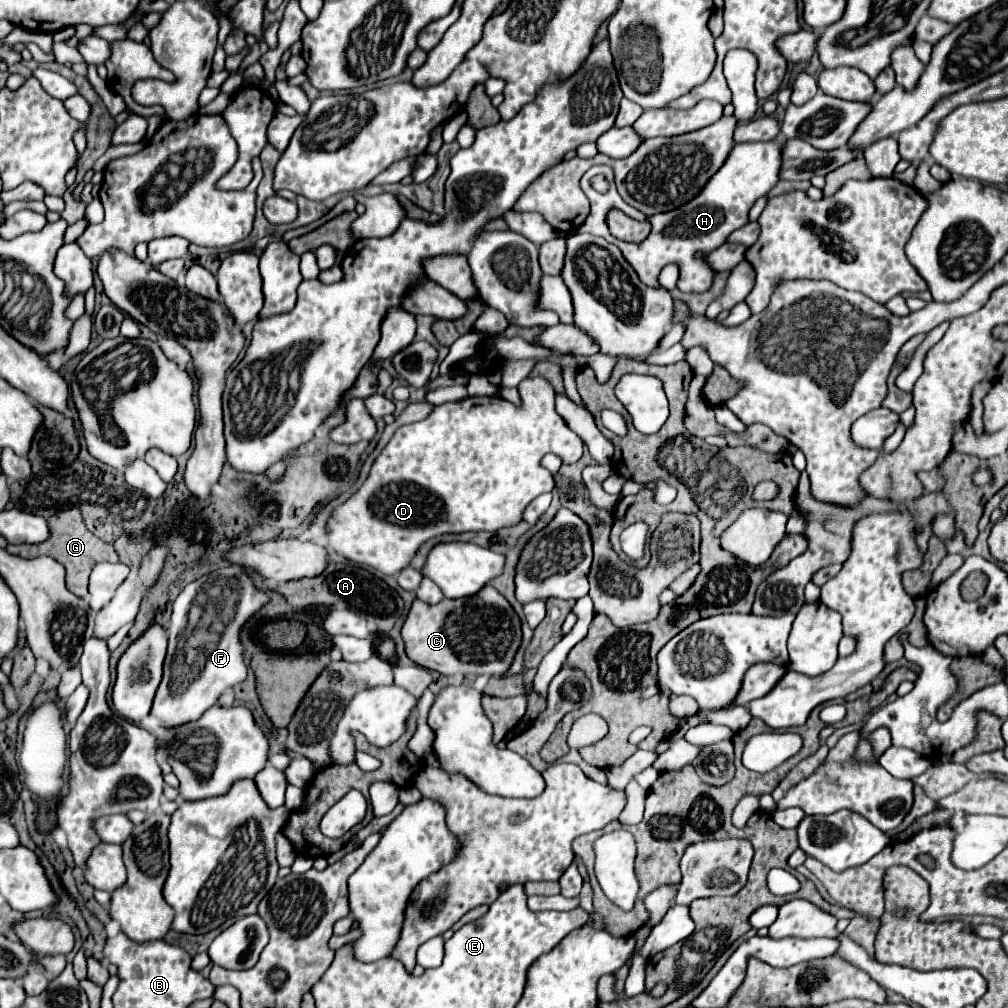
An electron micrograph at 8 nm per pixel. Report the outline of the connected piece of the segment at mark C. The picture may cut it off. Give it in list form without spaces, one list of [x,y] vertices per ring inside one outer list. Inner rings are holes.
[[[489,585],[473,599],[443,599],[437,605],[415,599],[401,635],[407,655],[429,671],[447,677],[473,673],[503,677],[513,665],[515,653],[521,645],[521,619],[509,601]]]

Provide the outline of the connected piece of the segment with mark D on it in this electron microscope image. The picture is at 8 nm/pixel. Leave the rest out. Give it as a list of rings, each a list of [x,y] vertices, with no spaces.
[[[529,377],[525,381],[521,381],[519,385],[519,393],[521,393],[521,399],[523,399],[523,405],[521,409],[515,407],[513,403],[501,399],[501,397],[467,397],[463,401],[457,401],[457,403],[445,403],[445,405],[437,405],[433,407],[431,415],[419,423],[411,423],[411,425],[403,425],[395,431],[393,439],[387,443],[387,447],[381,451],[381,455],[375,459],[373,467],[371,467],[371,473],[367,477],[367,481],[363,483],[363,487],[347,501],[343,503],[341,507],[337,507],[333,511],[333,517],[329,519],[329,533],[327,533],[327,539],[329,539],[329,547],[333,551],[339,551],[343,553],[347,559],[351,561],[357,561],[357,563],[363,563],[363,565],[371,565],[375,569],[379,569],[381,573],[385,575],[397,575],[399,571],[403,571],[405,567],[411,565],[413,557],[417,555],[419,547],[433,539],[433,537],[441,537],[441,535],[449,535],[449,533],[467,533],[467,531],[485,531],[485,529],[503,529],[503,527],[513,527],[517,525],[519,521],[523,521],[523,511],[525,507],[535,499],[539,497],[541,493],[551,493],[553,491],[553,475],[541,467],[541,459],[547,455],[547,453],[557,453],[563,463],[573,463],[577,461],[581,455],[583,455],[583,441],[579,439],[579,435],[575,435],[573,431],[569,431],[569,427],[565,425],[565,421],[555,413],[555,391],[551,387],[549,381],[545,381],[543,377]]]

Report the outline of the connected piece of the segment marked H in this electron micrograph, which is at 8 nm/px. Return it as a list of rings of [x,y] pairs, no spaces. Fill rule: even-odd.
[[[773,139],[769,143],[741,143],[735,145],[731,149],[731,153],[727,155],[725,163],[721,165],[721,169],[713,175],[713,179],[709,179],[709,183],[705,185],[705,189],[701,191],[701,195],[697,195],[697,199],[685,203],[685,207],[679,207],[677,211],[669,211],[669,213],[657,213],[657,215],[643,215],[641,211],[629,207],[621,195],[615,189],[613,183],[613,169],[605,167],[605,165],[597,165],[591,167],[583,179],[581,179],[581,189],[585,191],[585,195],[591,201],[591,213],[585,219],[585,223],[581,225],[581,231],[591,233],[591,235],[599,235],[603,239],[607,239],[609,243],[617,245],[623,253],[623,257],[627,259],[629,265],[633,265],[635,273],[639,275],[639,279],[653,289],[659,289],[659,271],[667,265],[667,263],[679,263],[679,289],[683,293],[705,293],[715,279],[715,271],[711,269],[709,263],[703,263],[701,257],[697,257],[695,253],[703,253],[709,255],[711,251],[715,251],[717,247],[721,247],[727,237],[749,223],[749,209],[753,207],[753,203],[761,197],[767,195],[777,179],[777,171],[781,167],[781,139]],[[595,175],[605,175],[605,179],[609,181],[609,191],[607,193],[599,193],[591,187],[591,177]],[[609,209],[621,209],[625,215],[629,215],[631,219],[637,221],[649,221],[651,223],[651,233],[647,235],[645,241],[641,243],[625,243],[615,239],[607,225],[605,225],[605,213]]]

